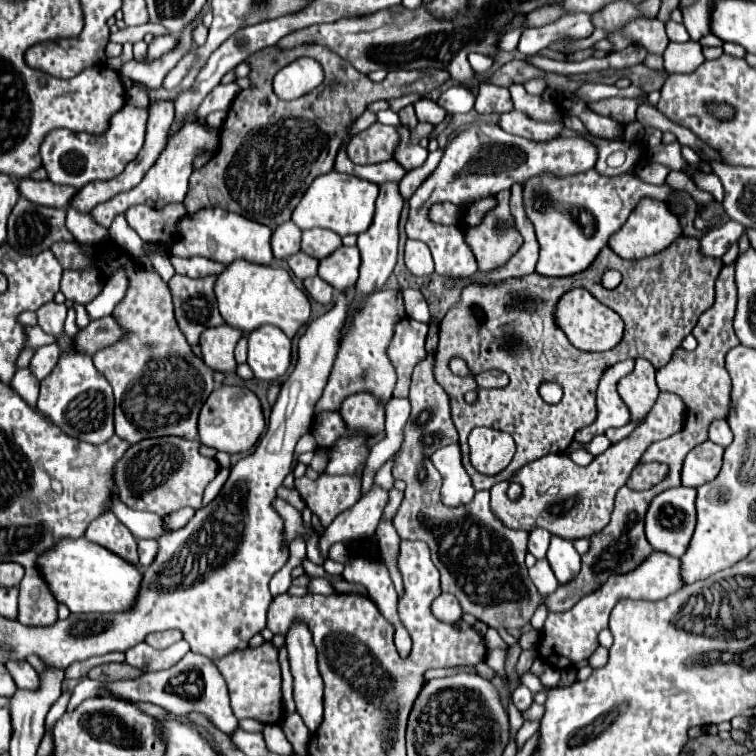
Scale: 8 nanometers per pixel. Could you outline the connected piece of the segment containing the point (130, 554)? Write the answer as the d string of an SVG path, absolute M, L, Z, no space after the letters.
M106 509L100 519L94 519L86 529L86 539L94 541L116 555L122 555L130 563L138 563L138 539L128 531L118 517Z

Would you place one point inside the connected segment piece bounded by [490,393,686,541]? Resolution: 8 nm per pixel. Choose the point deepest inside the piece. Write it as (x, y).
(569, 501)

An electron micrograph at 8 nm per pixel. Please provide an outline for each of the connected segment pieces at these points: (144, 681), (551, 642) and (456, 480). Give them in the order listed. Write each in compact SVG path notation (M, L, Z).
M188 651L176 665L172 665L170 669L164 671L156 671L156 673L144 673L138 679L132 681L114 681L114 683L98 683L92 679L82 679L82 683L72 691L72 699L68 703L68 713L74 711L78 707L78 703L82 703L86 697L96 697L100 687L108 687L114 695L124 697L132 703L136 701L148 701L154 703L158 707L164 707L166 711L174 713L174 715L186 715L192 711L200 711L204 713L220 731L224 733L232 733L238 725L238 719L234 719L234 713L230 711L230 695L228 695L228 687L226 681L222 679L222 673L218 671L218 667L214 667L212 659L206 659L206 655L198 655L194 651Z
M654 551L634 571L630 571L626 575L612 575L598 591L580 599L578 605L574 605L570 611L550 613L544 623L542 639L538 645L540 657L544 661L548 661L550 665L556 665L558 669L566 669L566 667L590 657L600 647L598 633L608 627L608 617L610 617L610 611L614 609L614 605L620 599L664 599L664 597L672 595L674 591L680 591L684 587L680 567L682 567L680 559Z
M446 445L432 453L432 463L440 471L444 483L442 483L442 503L450 507L466 505L470 499L474 499L474 487L472 481L460 461L460 447Z

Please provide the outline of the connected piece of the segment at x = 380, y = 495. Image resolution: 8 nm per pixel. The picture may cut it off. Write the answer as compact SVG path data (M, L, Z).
M374 485L372 491L368 495L364 495L354 507L340 513L334 519L334 523L328 525L326 535L320 537L322 555L328 557L328 547L338 541L370 537L378 527L386 501L388 501L388 493Z

